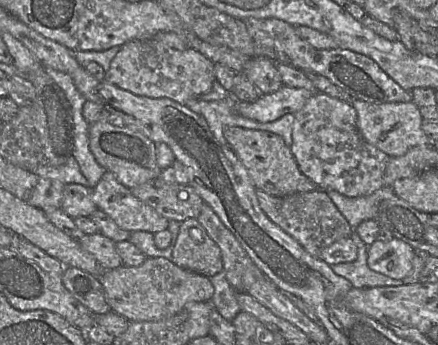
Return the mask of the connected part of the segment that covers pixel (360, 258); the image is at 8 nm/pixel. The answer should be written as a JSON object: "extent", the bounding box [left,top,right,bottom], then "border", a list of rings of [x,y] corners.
{"extent":[331,230,403,288],"border":[[[355,230],[351,233],[351,239],[357,247],[357,258],[353,262],[331,265],[335,274],[347,279],[355,288],[399,286],[403,284],[402,279],[393,279],[371,270],[367,264],[368,245],[362,241]]]}

